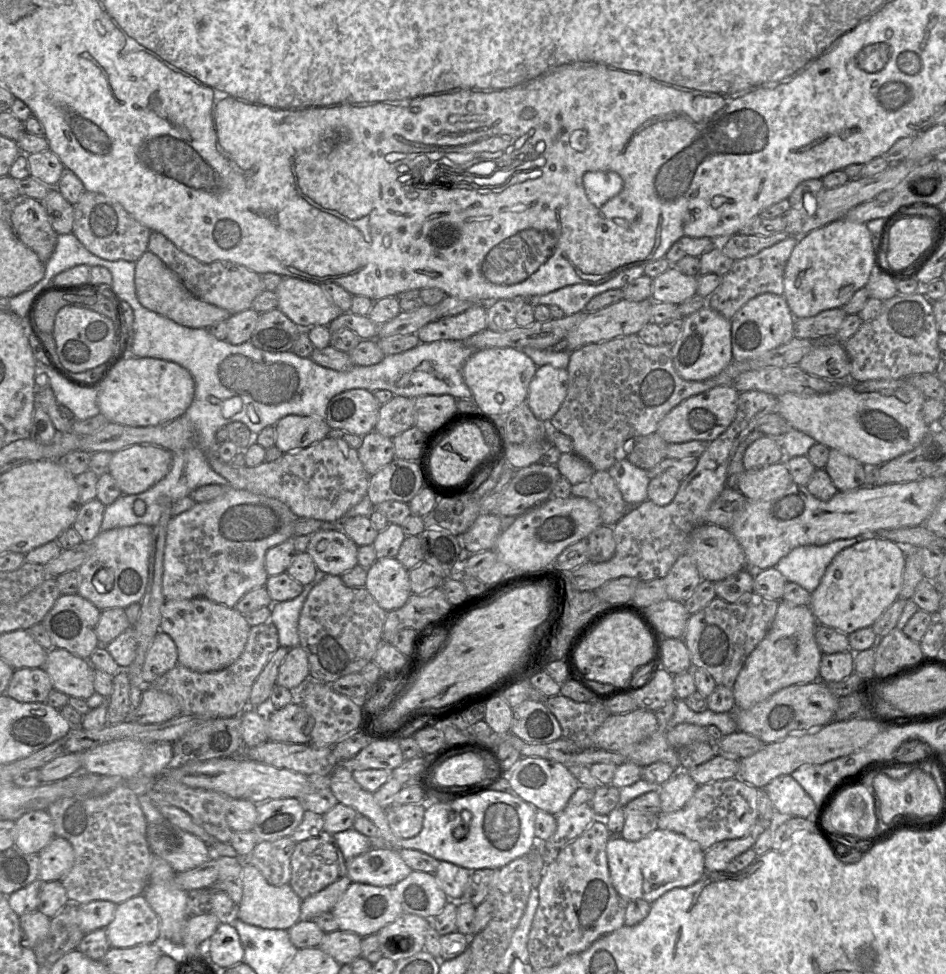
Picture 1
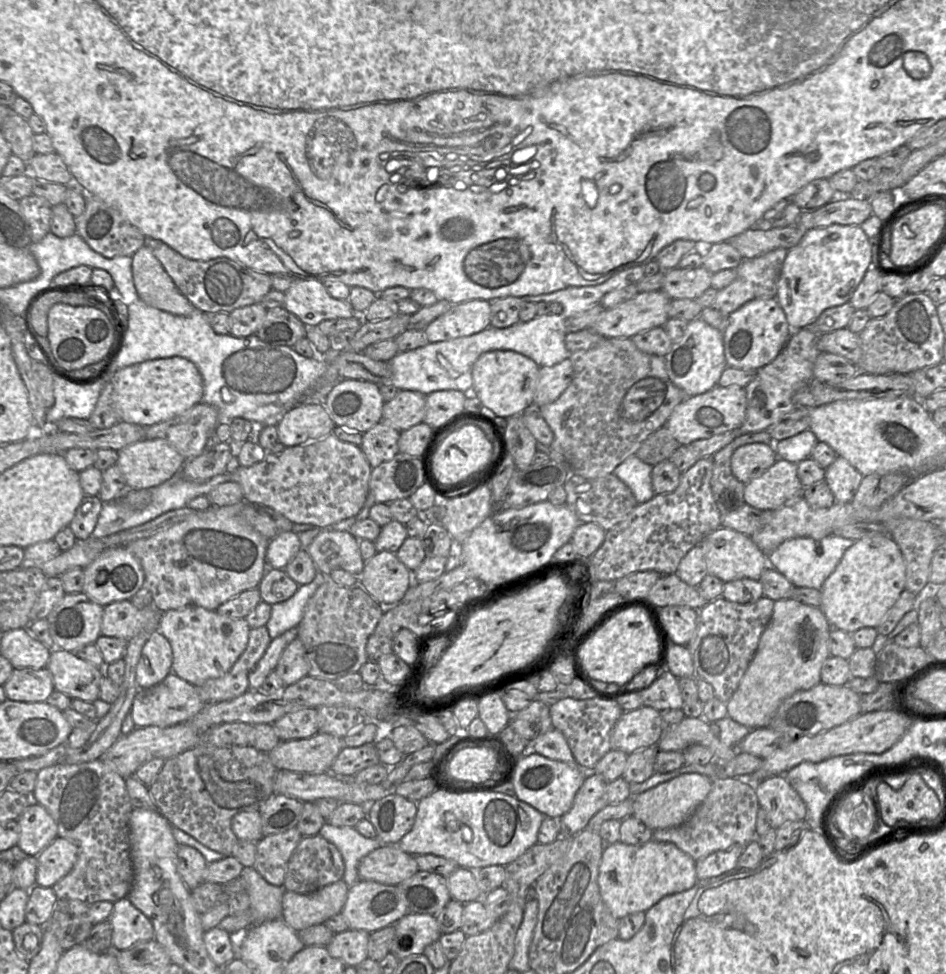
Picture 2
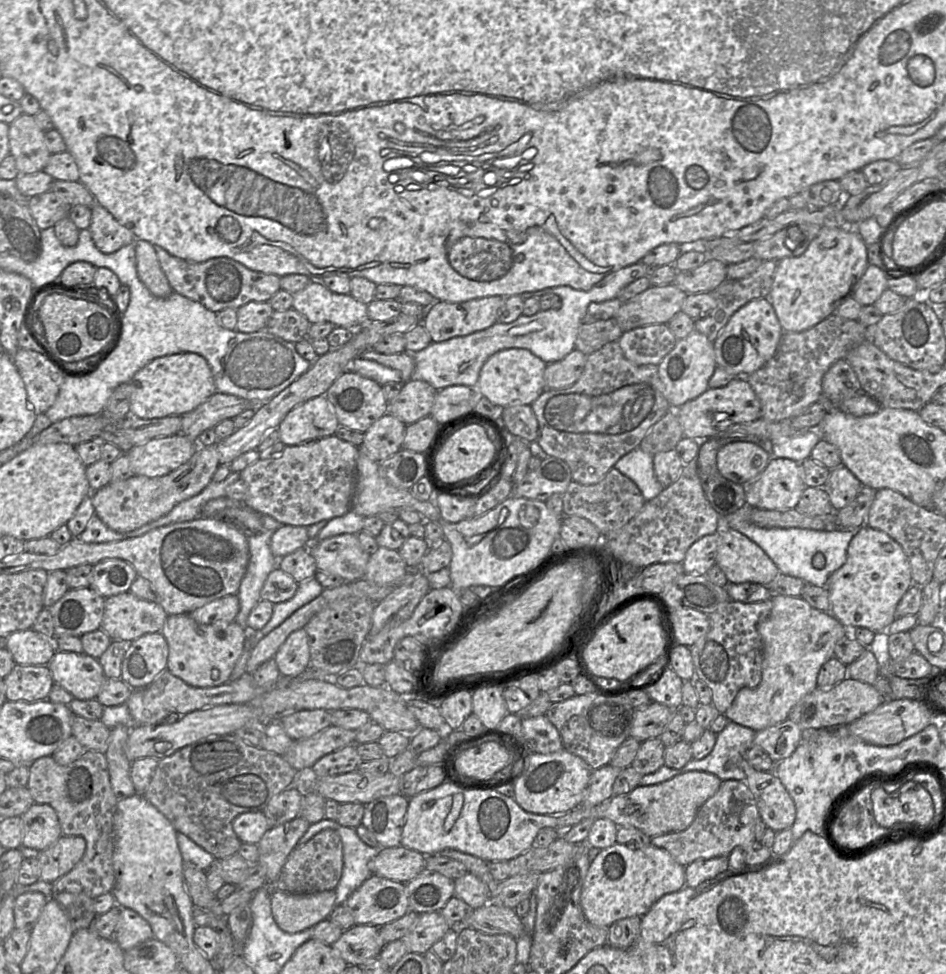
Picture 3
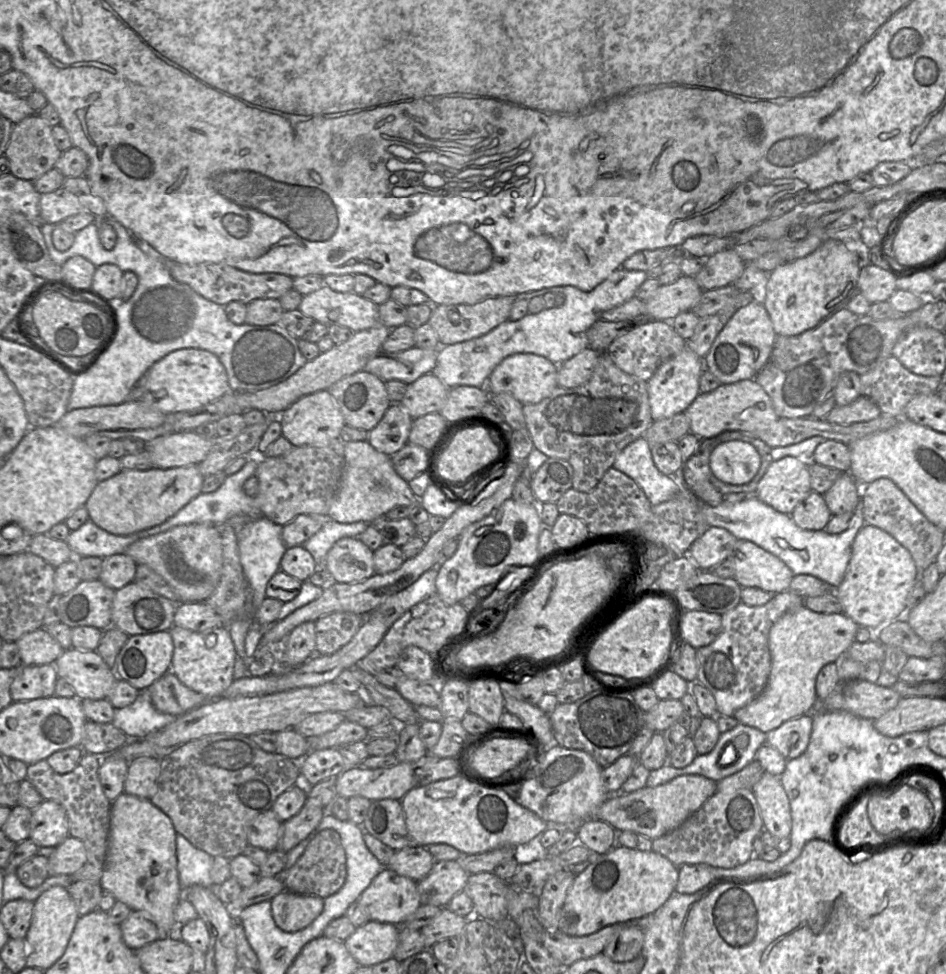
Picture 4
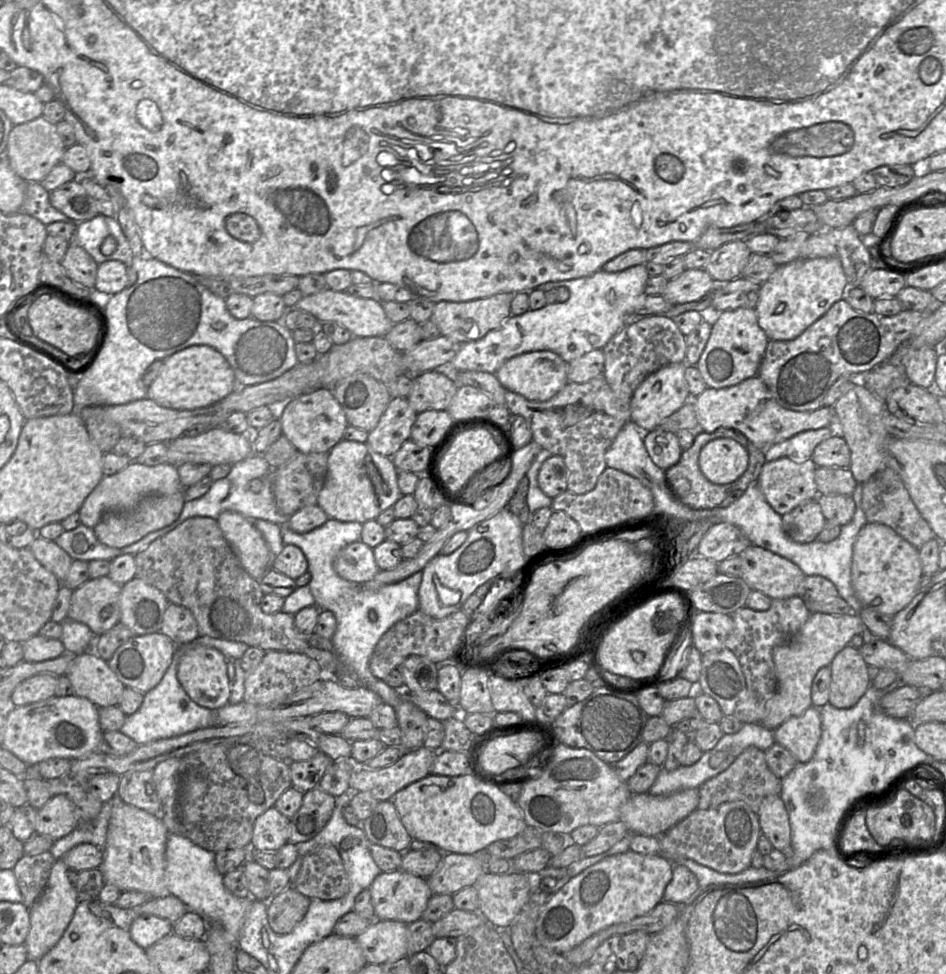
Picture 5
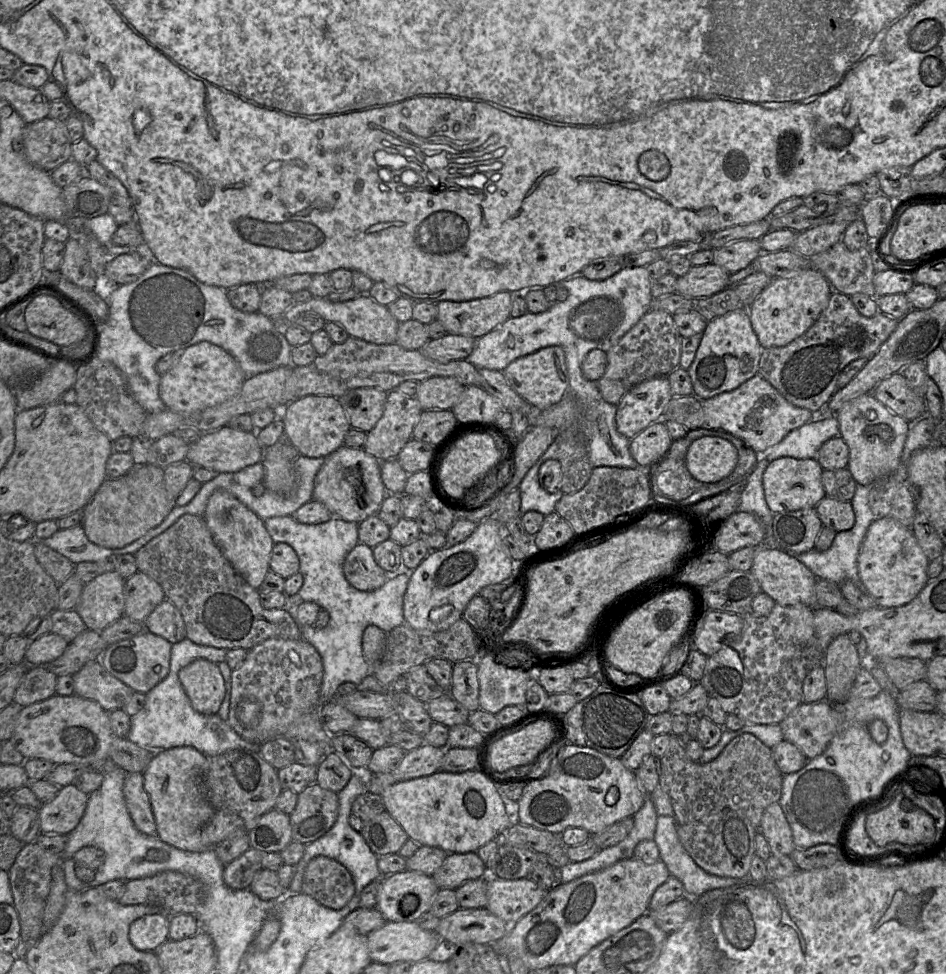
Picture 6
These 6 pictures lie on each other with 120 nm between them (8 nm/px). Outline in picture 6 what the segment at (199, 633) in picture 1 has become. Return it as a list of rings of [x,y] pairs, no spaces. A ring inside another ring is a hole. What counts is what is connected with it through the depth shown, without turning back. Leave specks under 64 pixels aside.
[[[197,659],[183,667],[178,676],[197,712],[205,715],[217,714],[225,697],[226,686],[216,663]]]

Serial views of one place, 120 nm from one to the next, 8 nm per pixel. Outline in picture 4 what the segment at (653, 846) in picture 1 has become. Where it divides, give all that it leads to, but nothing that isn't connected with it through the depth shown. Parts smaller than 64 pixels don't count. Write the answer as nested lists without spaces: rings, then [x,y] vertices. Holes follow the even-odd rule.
[[[616,845],[608,852],[598,855],[583,872],[575,876],[559,914],[558,930],[569,936],[586,936],[615,923],[648,916],[675,892],[678,875],[679,868],[653,850],[641,851]]]

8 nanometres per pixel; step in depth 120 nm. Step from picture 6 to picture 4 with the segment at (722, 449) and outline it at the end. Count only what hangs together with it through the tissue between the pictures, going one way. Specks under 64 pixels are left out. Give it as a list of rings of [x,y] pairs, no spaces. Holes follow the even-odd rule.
[[[730,440],[713,449],[709,464],[712,473],[720,481],[742,485],[755,477],[761,465],[761,457],[752,444]]]

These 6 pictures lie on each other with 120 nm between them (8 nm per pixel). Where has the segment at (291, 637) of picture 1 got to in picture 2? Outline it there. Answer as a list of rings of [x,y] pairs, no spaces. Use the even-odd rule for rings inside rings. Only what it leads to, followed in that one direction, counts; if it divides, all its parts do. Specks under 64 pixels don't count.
[[[318,571],[314,580],[309,584],[299,585],[298,591],[290,599],[271,605],[271,616],[266,624],[271,639],[299,626],[309,599],[326,579],[327,576]]]

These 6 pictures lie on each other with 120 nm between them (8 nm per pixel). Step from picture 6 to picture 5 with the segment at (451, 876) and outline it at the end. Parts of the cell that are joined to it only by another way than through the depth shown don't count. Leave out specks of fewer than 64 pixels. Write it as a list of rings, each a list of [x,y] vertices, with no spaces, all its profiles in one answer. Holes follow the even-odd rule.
[[[444,853],[439,867],[427,878],[427,883],[433,894],[453,895],[464,887],[473,886],[485,871],[477,855]]]

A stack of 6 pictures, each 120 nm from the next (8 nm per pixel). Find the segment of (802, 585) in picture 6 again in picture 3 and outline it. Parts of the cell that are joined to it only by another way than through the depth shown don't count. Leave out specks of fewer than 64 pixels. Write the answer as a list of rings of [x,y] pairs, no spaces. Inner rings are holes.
[[[722,527],[719,531],[719,545],[716,554],[716,565],[724,572],[728,583],[757,583],[765,586],[780,574],[775,563],[770,557],[751,539],[742,533]]]

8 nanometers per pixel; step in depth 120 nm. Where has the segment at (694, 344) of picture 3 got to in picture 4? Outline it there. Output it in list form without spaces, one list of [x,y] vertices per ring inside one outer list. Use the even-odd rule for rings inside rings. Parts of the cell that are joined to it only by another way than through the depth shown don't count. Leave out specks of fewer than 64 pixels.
[[[687,347],[658,367],[654,375],[647,381],[653,421],[665,419],[686,411],[700,393],[699,380],[703,370],[703,358]]]

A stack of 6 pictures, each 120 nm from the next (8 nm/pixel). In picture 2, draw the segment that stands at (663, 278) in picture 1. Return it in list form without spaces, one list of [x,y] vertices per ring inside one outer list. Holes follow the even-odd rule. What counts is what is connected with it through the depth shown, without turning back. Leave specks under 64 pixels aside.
[[[704,266],[692,269],[673,268],[664,273],[662,291],[670,299],[696,299],[711,287],[712,274]]]

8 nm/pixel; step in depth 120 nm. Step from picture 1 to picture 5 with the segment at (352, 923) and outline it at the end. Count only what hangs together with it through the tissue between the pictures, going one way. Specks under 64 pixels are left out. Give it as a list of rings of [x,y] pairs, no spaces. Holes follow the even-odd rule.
[[[401,869],[381,872],[369,887],[375,920],[409,924],[421,919],[432,896],[427,878]]]

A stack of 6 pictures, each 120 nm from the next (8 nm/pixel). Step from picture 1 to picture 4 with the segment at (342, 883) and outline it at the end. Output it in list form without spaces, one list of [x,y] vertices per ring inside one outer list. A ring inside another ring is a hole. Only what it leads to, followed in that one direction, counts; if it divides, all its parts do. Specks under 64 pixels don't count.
[[[285,889],[270,901],[273,920],[284,932],[306,928],[321,914],[324,906],[321,897],[298,895]]]

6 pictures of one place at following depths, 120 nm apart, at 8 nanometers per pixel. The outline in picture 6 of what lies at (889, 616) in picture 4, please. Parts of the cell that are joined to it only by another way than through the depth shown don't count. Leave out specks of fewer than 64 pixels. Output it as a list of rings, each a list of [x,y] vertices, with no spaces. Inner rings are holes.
[[[890,517],[876,518],[869,526],[860,548],[858,571],[868,594],[879,607],[900,607],[912,602],[929,582],[929,562],[912,528]]]

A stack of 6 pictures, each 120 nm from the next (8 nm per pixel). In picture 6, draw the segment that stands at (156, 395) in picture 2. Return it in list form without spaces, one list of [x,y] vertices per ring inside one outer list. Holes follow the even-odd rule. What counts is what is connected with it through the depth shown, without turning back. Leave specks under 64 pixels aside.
[[[202,341],[184,349],[177,363],[161,377],[159,396],[171,411],[198,412],[215,407],[235,396],[246,378],[232,355],[215,344]]]

